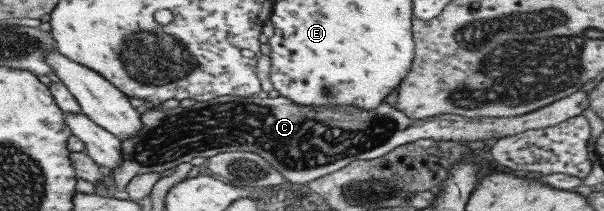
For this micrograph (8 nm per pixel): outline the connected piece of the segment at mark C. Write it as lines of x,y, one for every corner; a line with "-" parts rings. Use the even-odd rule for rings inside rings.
575,92
558,99
549,105
530,111
526,114
498,118
467,118
455,114
437,115
425,119
409,119
402,111
397,111
385,101
379,103
371,111
361,111
357,107
335,105
334,107
301,107
285,97
269,98
266,95
254,96
222,96
209,101
195,102
187,108
177,106
173,109
161,108
146,109
141,115
141,131
131,135
129,139
121,139
119,149
122,155
121,166
115,167
107,178
113,183
113,190
124,191
126,183
137,174
161,173
177,165
188,163
195,157
205,158
217,153
231,151
247,151
259,155
279,172
281,177
289,183
307,184
313,179
329,175
349,163
360,160
371,160
389,154
392,149
404,143
411,143
418,139
436,139
443,141
456,141
478,143
485,139
499,139
507,135
515,135
527,129
543,129
553,127
561,121
581,115
588,108
586,92

